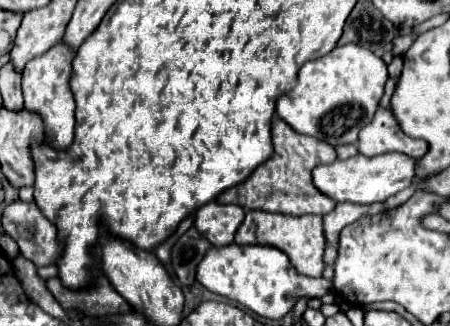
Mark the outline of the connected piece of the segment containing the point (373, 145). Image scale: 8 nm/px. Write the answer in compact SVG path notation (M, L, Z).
M378 108L374 120L360 132L358 152L364 156L404 152L408 156L422 158L428 152L428 144L406 136L390 108Z

